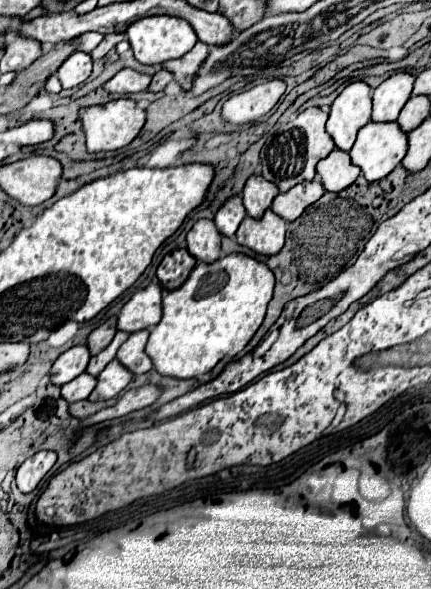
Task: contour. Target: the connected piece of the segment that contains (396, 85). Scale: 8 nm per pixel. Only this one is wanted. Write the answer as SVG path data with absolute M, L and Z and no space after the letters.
M400 71L388 77L382 85L378 85L372 91L372 121L376 123L396 121L398 113L410 99L412 83L414 83L414 77Z

